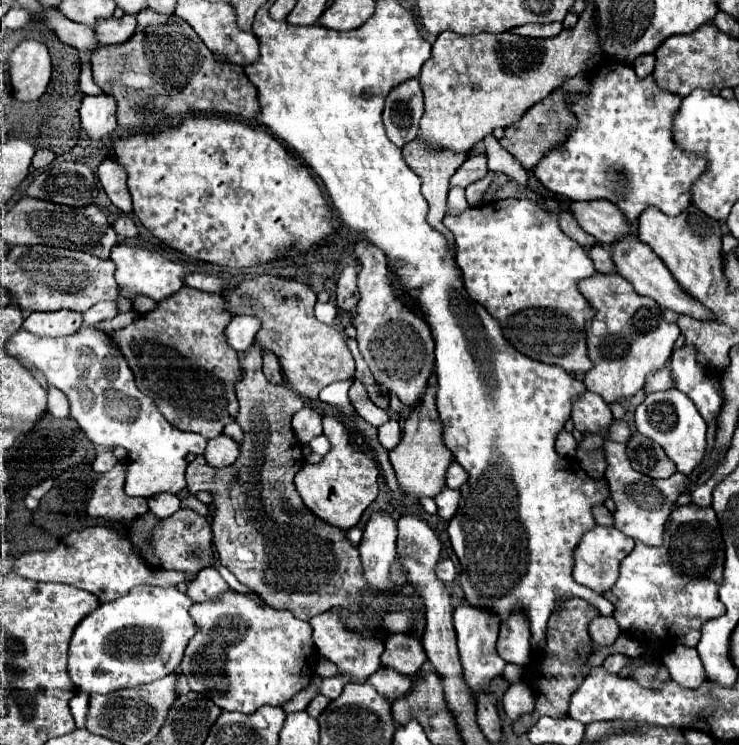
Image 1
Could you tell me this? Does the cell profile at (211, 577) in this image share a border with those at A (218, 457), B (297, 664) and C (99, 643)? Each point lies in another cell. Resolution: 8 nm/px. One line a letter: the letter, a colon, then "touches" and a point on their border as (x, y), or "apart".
A: apart
B: touches (213, 599)
C: touches (188, 594)

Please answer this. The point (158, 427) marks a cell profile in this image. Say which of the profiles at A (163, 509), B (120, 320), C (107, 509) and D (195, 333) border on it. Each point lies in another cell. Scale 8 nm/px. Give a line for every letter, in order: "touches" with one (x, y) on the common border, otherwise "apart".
A: touches (162, 492)
B: touches (103, 321)
C: touches (124, 488)
D: touches (150, 396)

